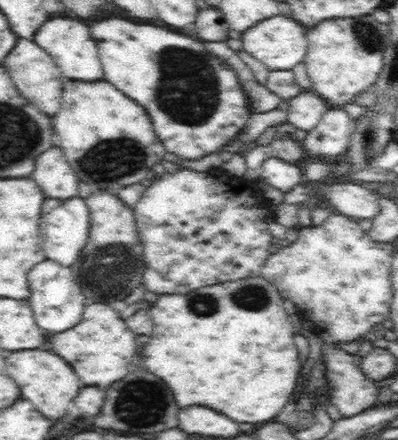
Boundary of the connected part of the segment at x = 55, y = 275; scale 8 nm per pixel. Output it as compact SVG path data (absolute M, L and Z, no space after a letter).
M47 259L38 263L35 269L31 269L28 275L30 296L29 305L33 310L33 315L37 325L44 331L62 334L64 331L75 327L83 317L83 309L87 301L81 291L81 287L75 281L75 275L69 267L61 267L59 263Z

